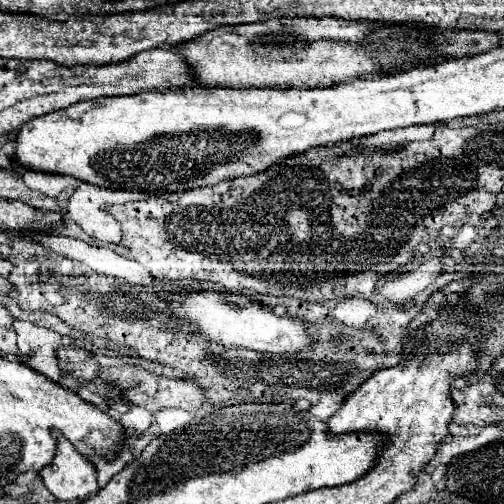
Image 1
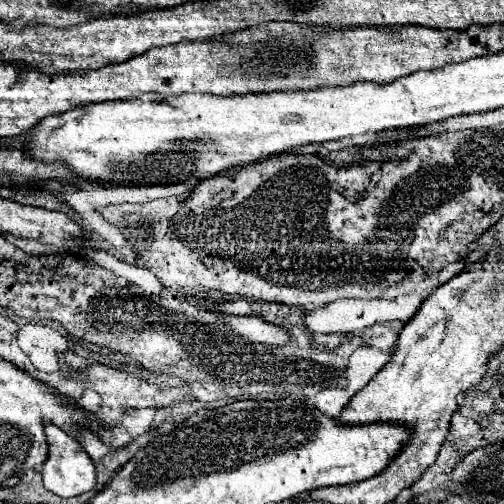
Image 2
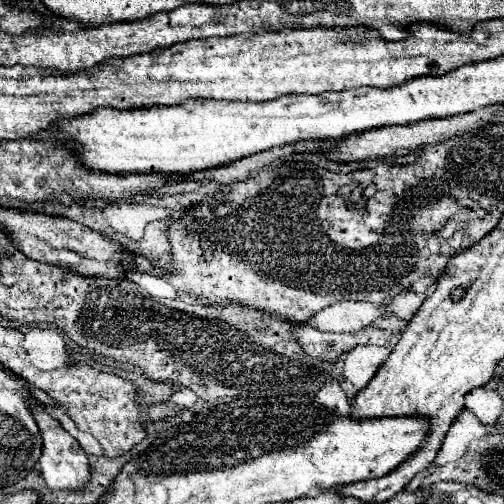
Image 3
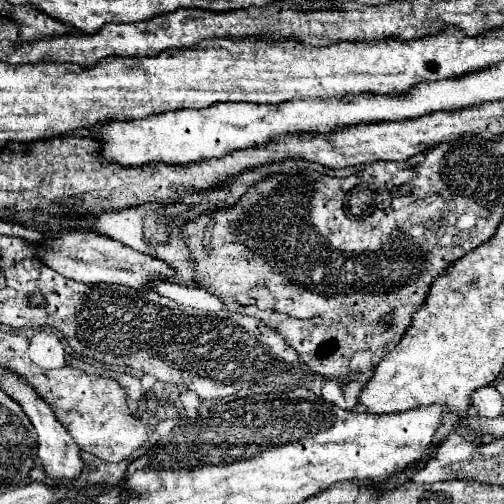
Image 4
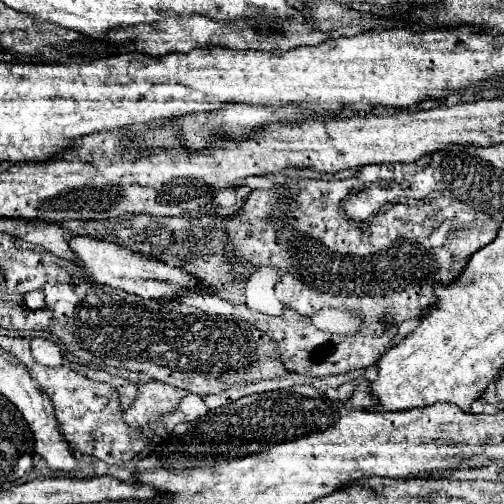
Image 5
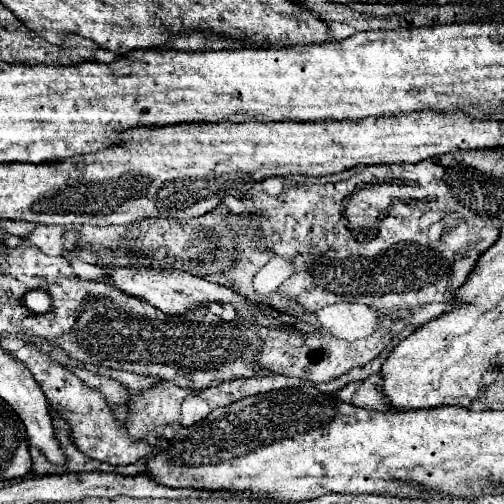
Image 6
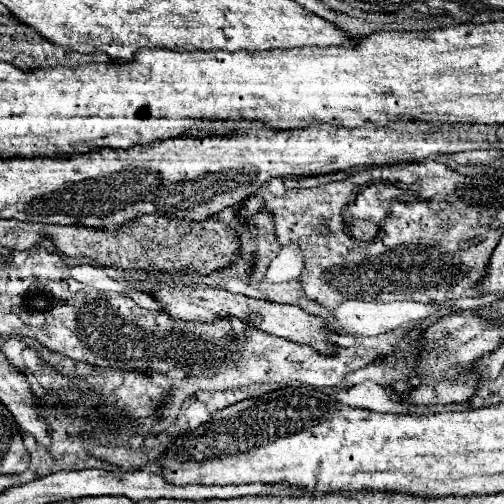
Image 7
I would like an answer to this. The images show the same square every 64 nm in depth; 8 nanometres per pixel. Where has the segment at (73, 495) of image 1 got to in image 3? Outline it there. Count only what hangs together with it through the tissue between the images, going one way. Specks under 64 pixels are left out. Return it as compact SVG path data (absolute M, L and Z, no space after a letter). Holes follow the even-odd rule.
M38 402L32 404L32 414L34 414L34 420L38 424L38 430L40 430L40 436L42 436L42 454L40 454L40 470L42 470L42 476L48 484L48 488L52 490L76 490L76 488L82 488L88 484L90 480L90 464L88 464L88 456L86 452L82 450L82 446L78 444L76 438L72 438L62 426L58 420L54 420L44 406L40 406Z

